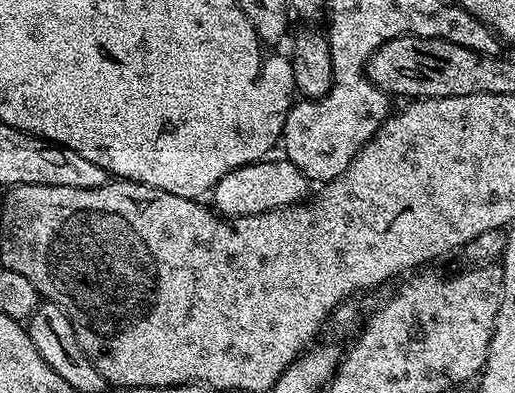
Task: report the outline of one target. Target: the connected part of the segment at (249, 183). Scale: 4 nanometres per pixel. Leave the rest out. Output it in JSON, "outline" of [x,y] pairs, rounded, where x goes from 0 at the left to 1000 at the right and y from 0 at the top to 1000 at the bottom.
{"outline":[[[551,399],[530,402],[517,402],[505,415],[482,415],[456,427],[449,440],[441,440],[414,473],[412,524],[427,545],[450,552],[454,547],[493,547],[586,514],[602,494],[604,461],[559,405]]]}

